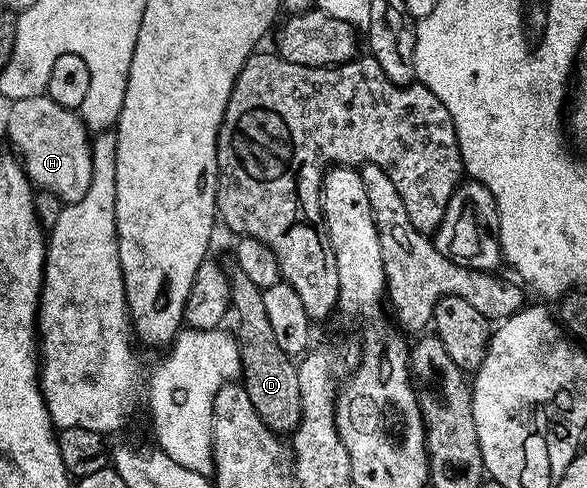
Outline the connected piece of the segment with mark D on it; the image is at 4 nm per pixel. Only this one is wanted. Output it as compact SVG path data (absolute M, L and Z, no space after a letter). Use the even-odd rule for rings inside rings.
M231 262L226 265L227 277L229 278L229 294L231 295L231 306L233 309L233 320L235 316L235 328L233 335L239 344L239 367L241 369L241 383L243 389L249 394L249 402L253 402L253 408L276 434L294 433L299 426L299 420L303 416L301 410L301 386L299 385L299 370L296 361L281 350L277 337L273 335L273 325L269 322L269 314L265 310L265 298L263 289L253 284L252 279L247 278L239 265Z

